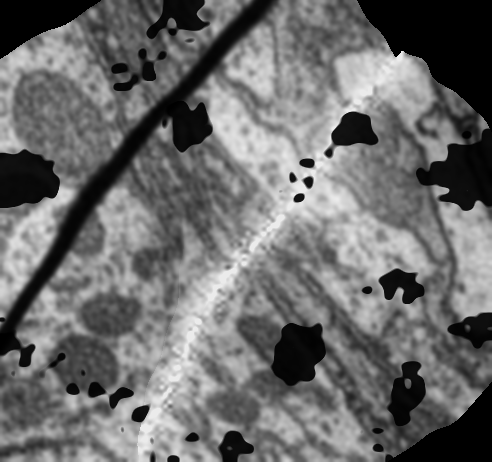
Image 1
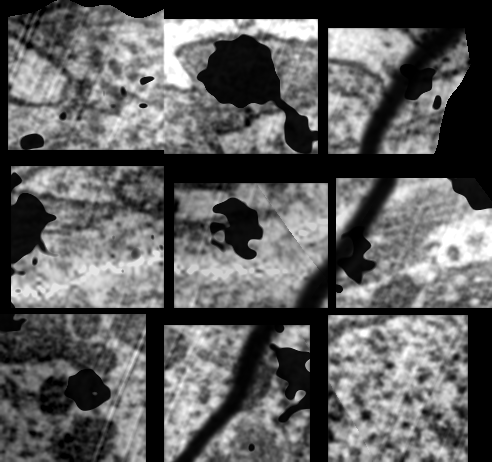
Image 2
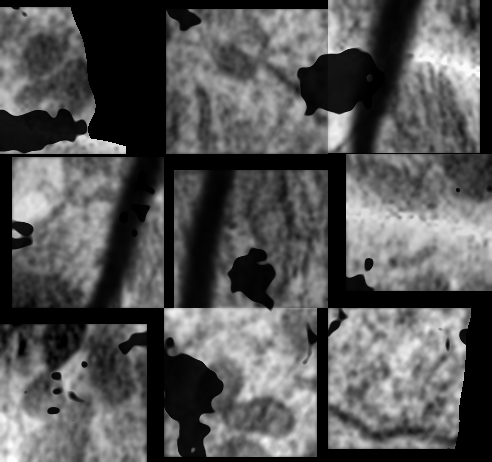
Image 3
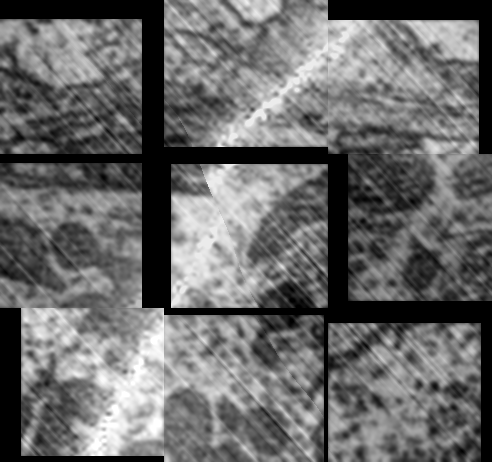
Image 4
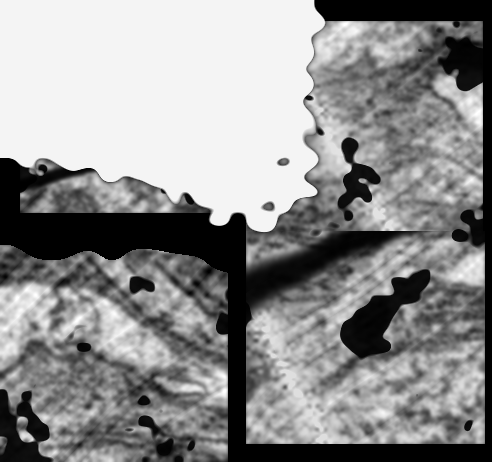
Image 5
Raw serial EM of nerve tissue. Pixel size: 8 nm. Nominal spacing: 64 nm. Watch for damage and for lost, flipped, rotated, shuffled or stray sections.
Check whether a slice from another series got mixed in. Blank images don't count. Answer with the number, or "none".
none

